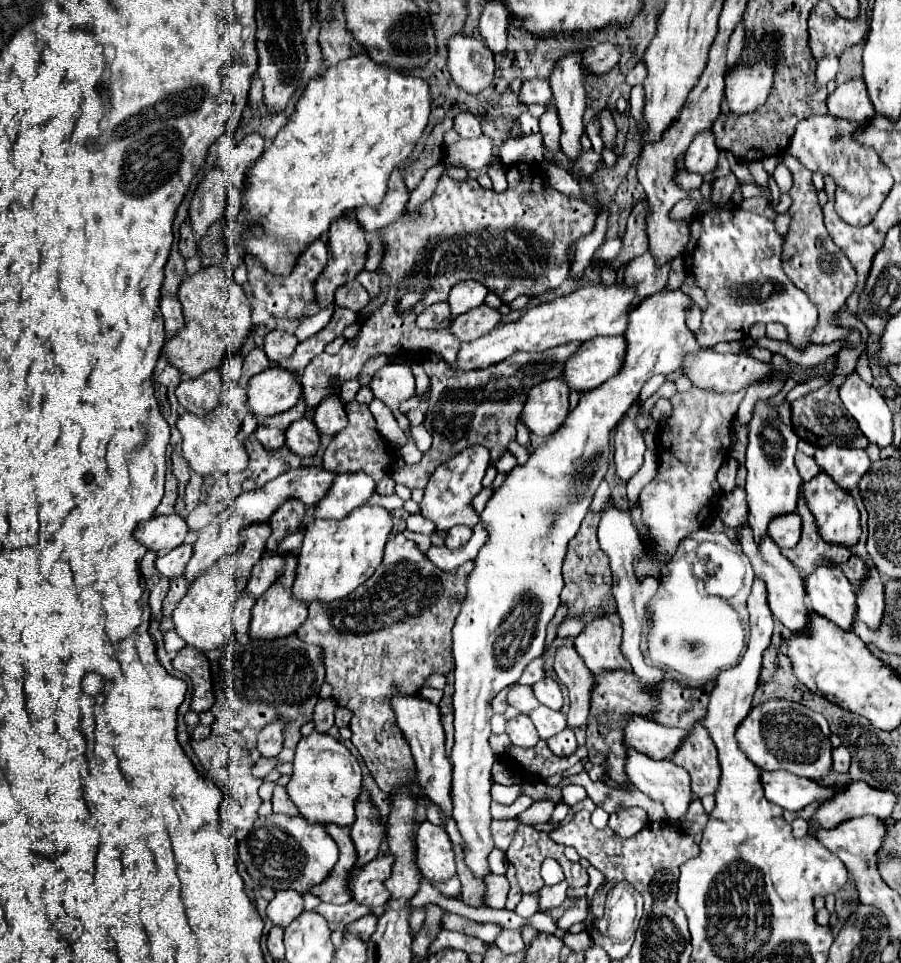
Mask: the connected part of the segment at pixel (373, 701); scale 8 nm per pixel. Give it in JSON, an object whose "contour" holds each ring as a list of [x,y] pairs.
{"contour":[[[394,533],[386,543],[378,571],[358,591],[330,603],[330,607],[310,603],[310,615],[296,631],[302,641],[322,647],[326,681],[334,687],[332,693],[338,703],[354,711],[350,721],[352,743],[386,793],[408,781],[414,767],[408,741],[394,723],[390,695],[394,687],[420,691],[432,673],[448,675],[454,669],[452,625],[466,599],[466,577],[470,573],[472,561],[450,573],[442,571],[404,533]]]}

